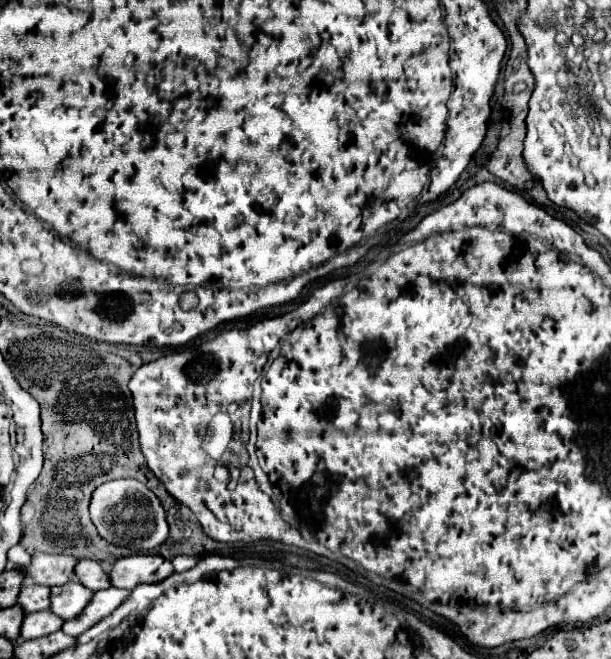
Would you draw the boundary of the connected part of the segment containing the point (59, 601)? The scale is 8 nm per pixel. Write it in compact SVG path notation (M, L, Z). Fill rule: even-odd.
M72 580L70 584L54 586L50 588L50 612L60 616L62 620L72 620L84 610L90 598L92 592L76 580Z

